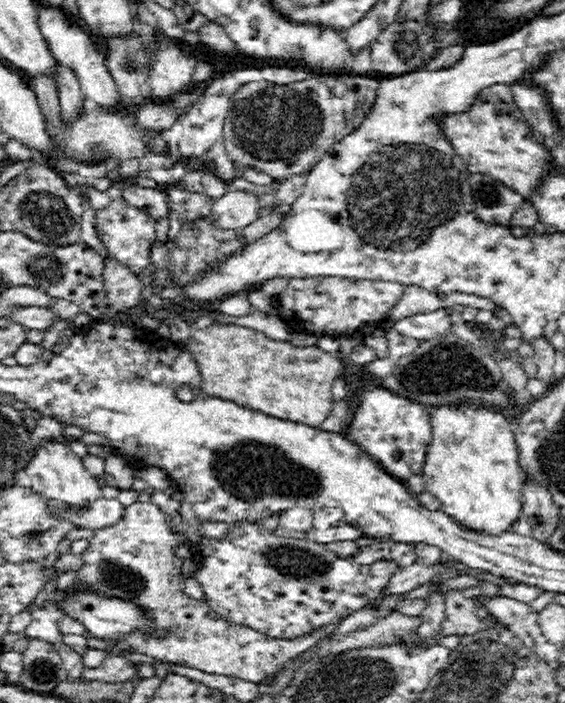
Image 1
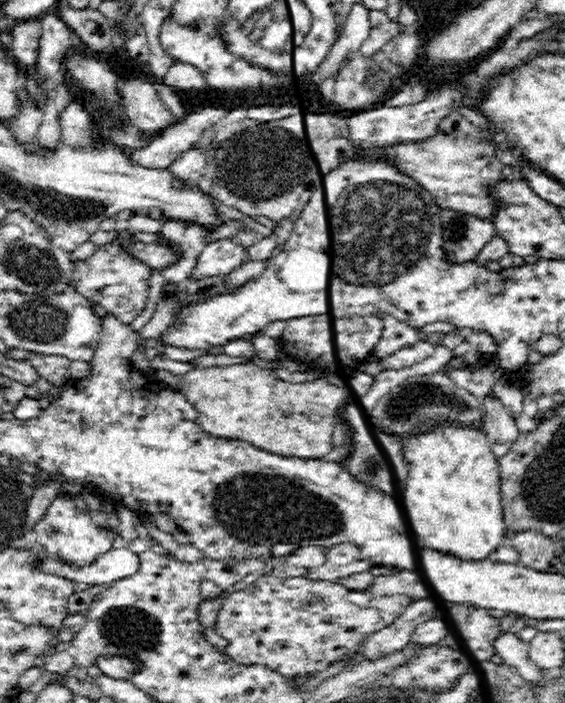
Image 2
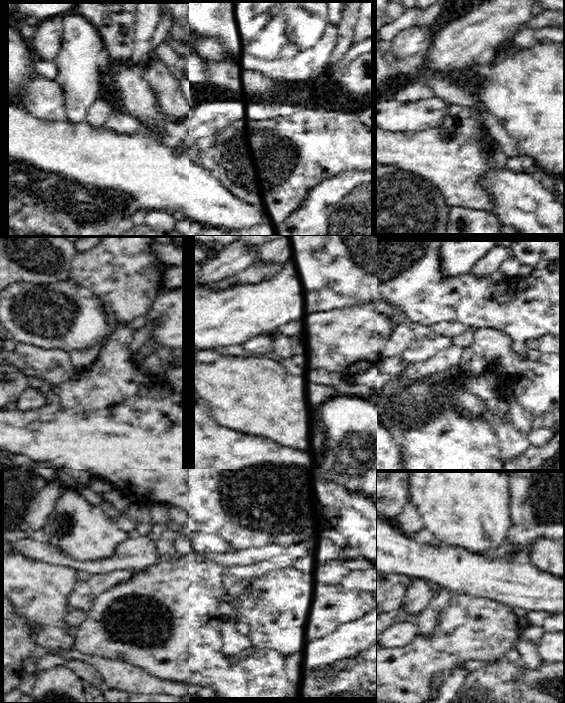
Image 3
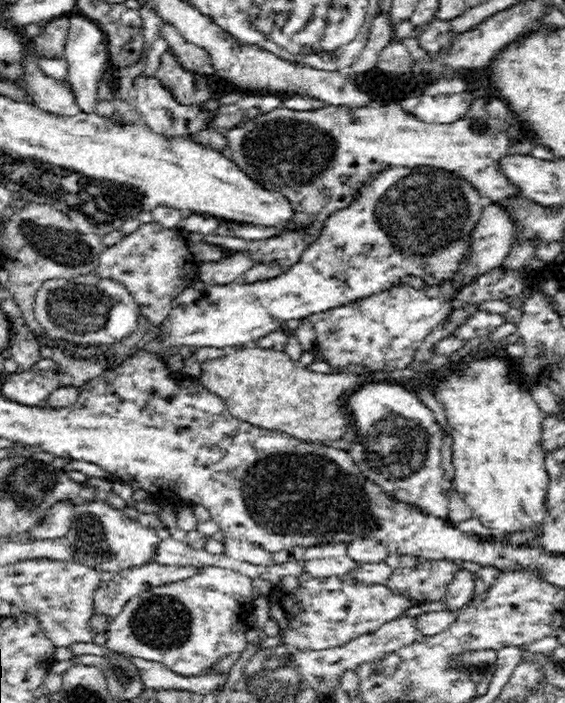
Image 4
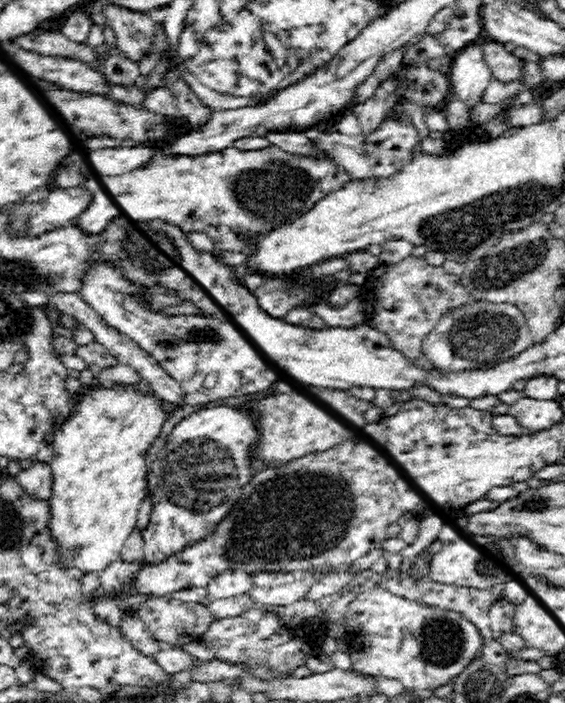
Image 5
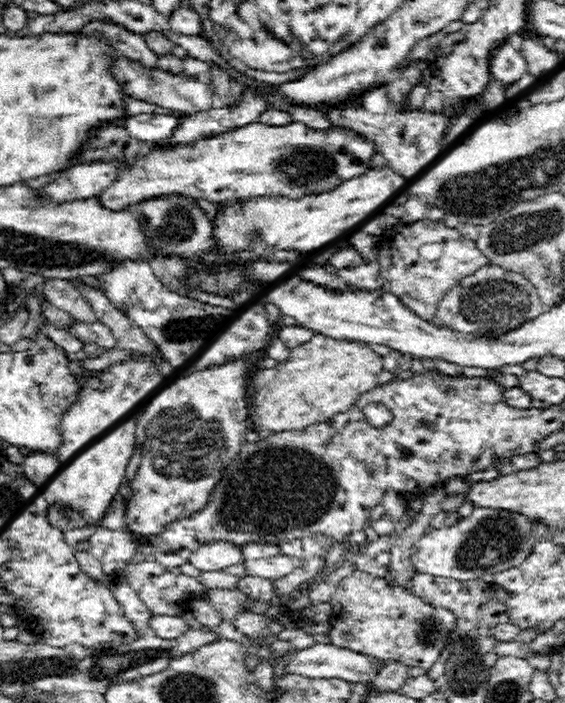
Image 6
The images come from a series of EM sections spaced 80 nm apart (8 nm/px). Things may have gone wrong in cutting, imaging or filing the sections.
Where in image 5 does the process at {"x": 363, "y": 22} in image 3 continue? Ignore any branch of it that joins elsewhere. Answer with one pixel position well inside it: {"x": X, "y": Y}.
{"x": 134, "y": 33}

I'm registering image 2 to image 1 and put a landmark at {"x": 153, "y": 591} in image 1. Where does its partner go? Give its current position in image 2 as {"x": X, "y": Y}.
{"x": 161, "y": 638}

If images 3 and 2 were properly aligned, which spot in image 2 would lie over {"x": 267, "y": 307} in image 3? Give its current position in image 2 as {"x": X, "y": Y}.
{"x": 253, "y": 312}

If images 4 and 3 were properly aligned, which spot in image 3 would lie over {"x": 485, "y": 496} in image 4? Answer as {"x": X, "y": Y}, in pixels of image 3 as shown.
{"x": 444, "y": 510}

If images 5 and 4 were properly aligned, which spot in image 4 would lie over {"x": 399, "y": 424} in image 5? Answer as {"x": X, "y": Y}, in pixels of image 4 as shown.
{"x": 171, "y": 389}

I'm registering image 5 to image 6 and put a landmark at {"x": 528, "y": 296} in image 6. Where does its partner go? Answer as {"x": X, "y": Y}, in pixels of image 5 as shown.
{"x": 513, "y": 328}

